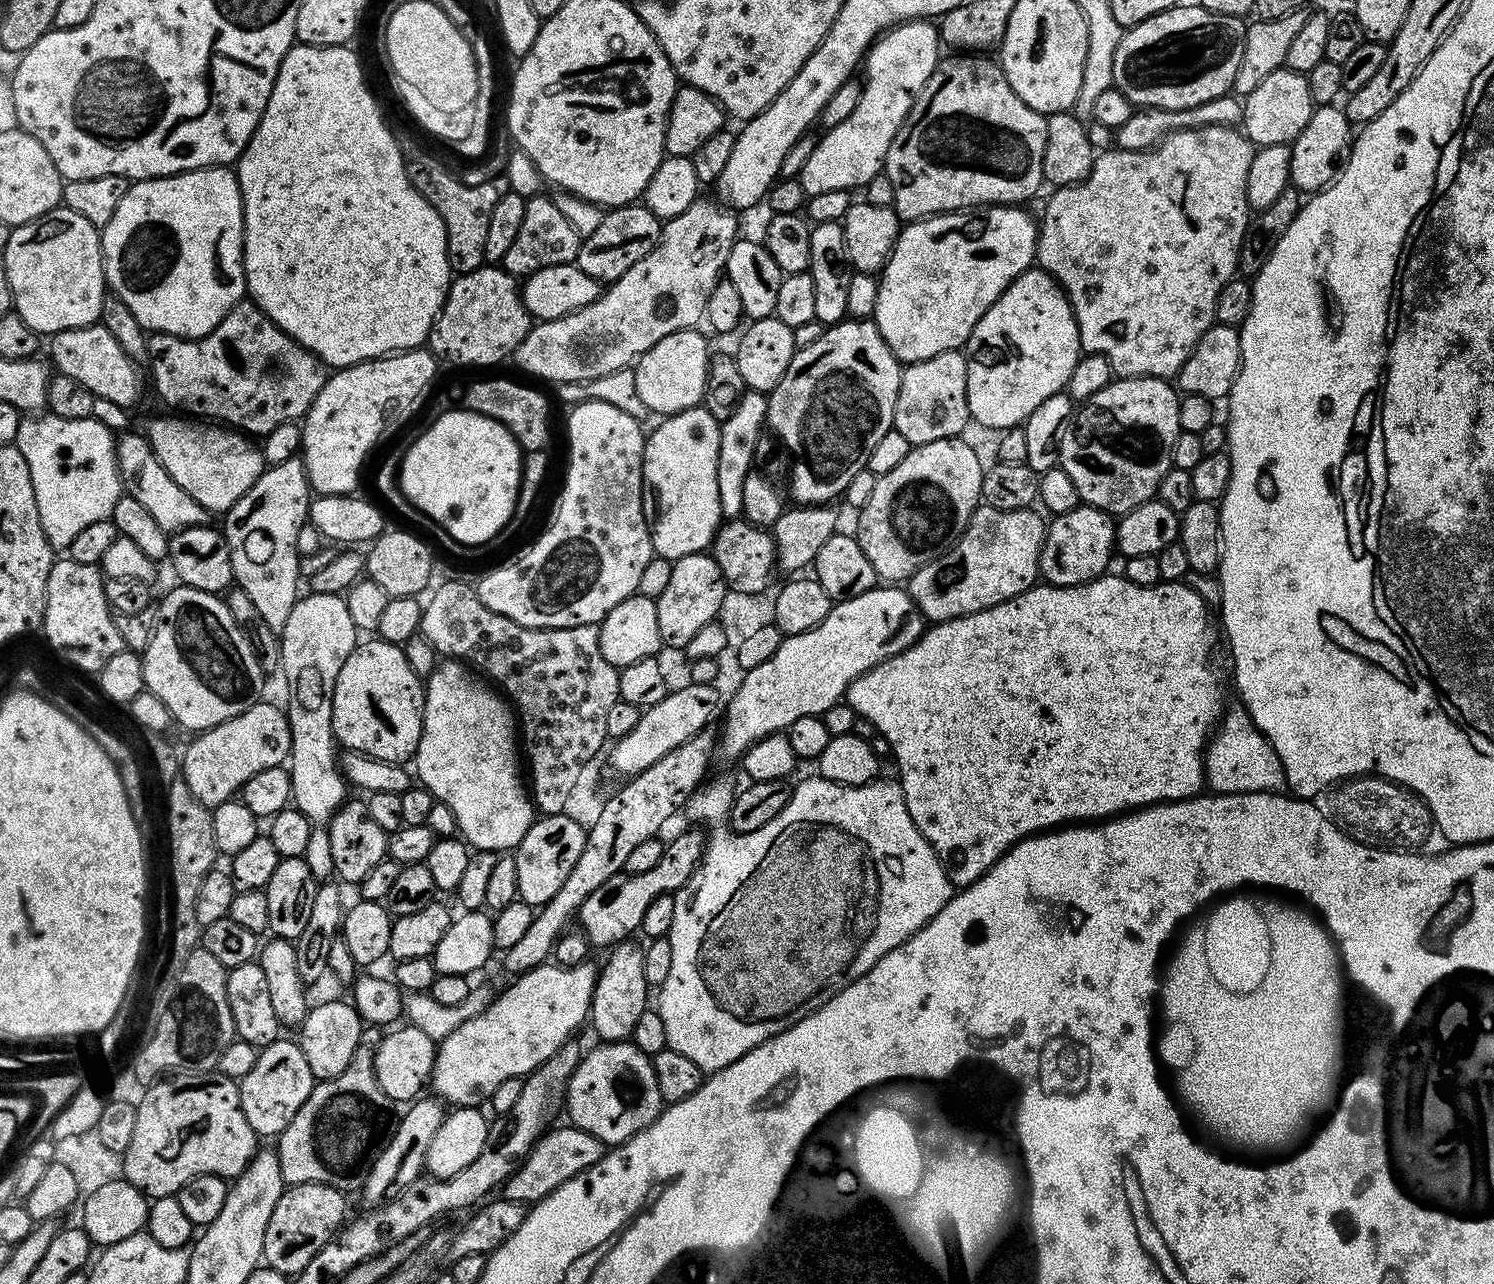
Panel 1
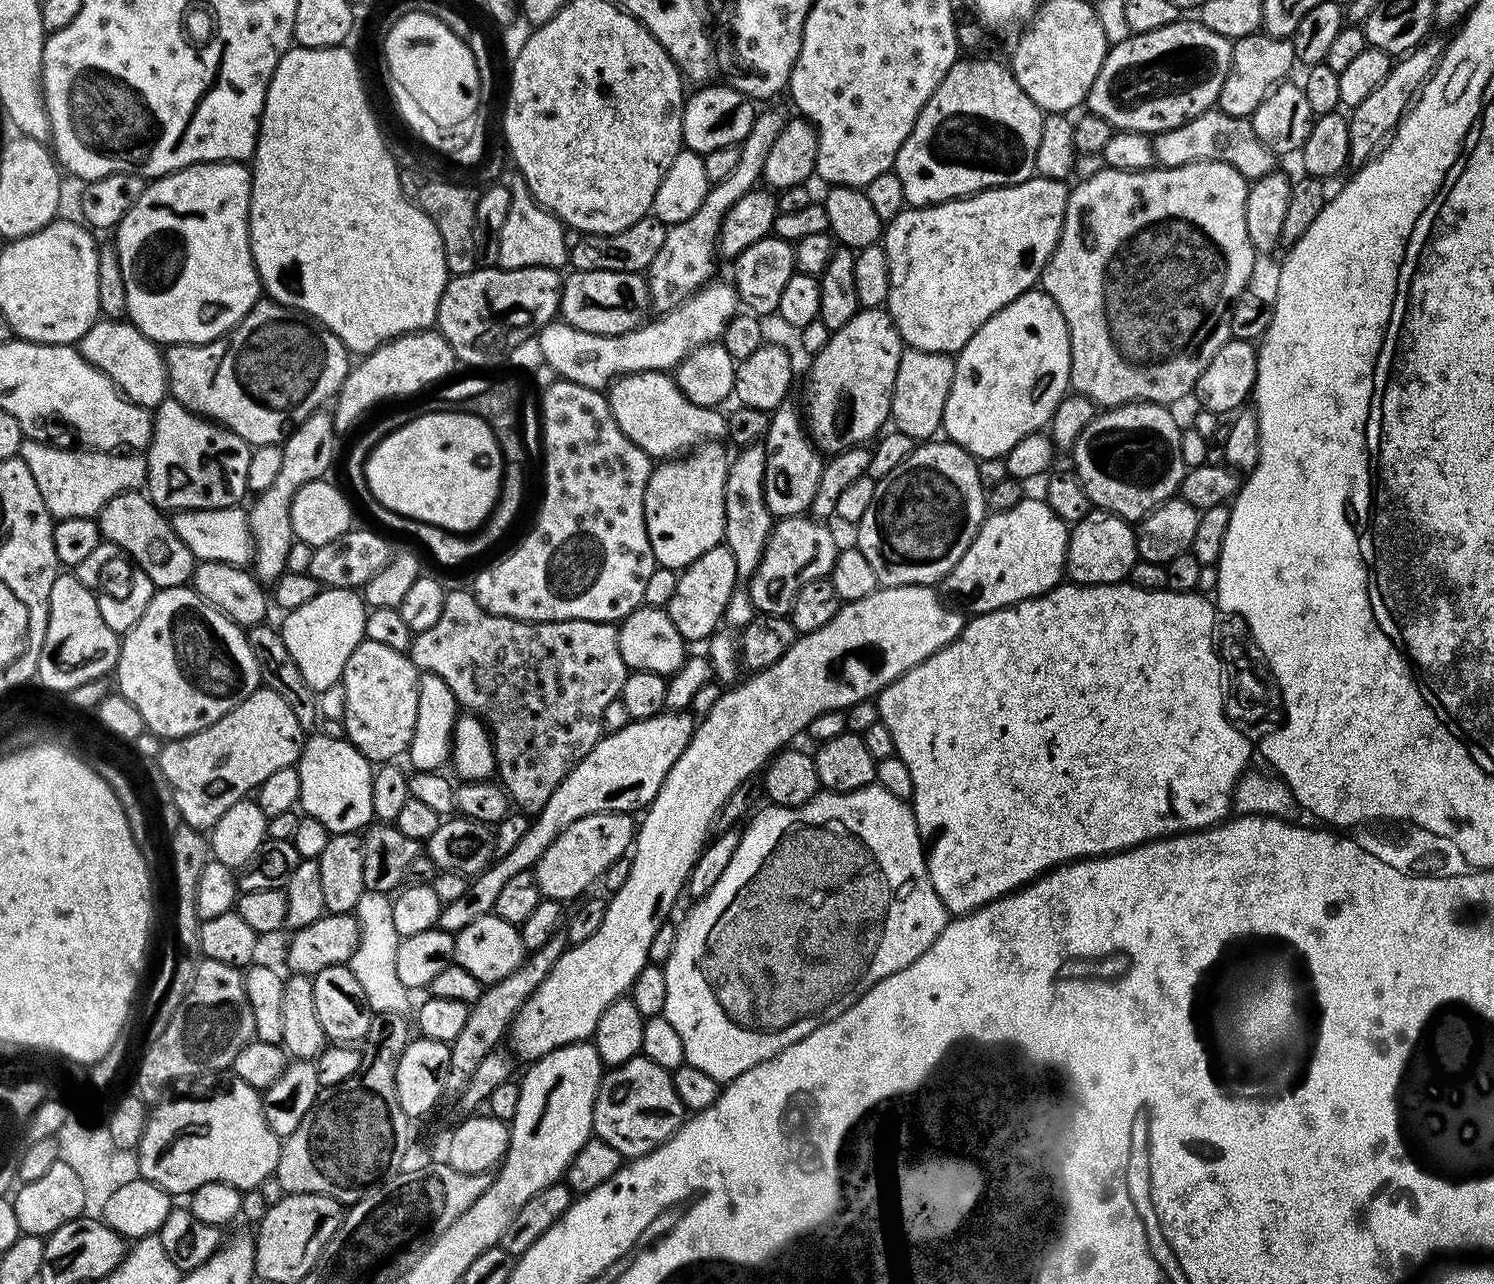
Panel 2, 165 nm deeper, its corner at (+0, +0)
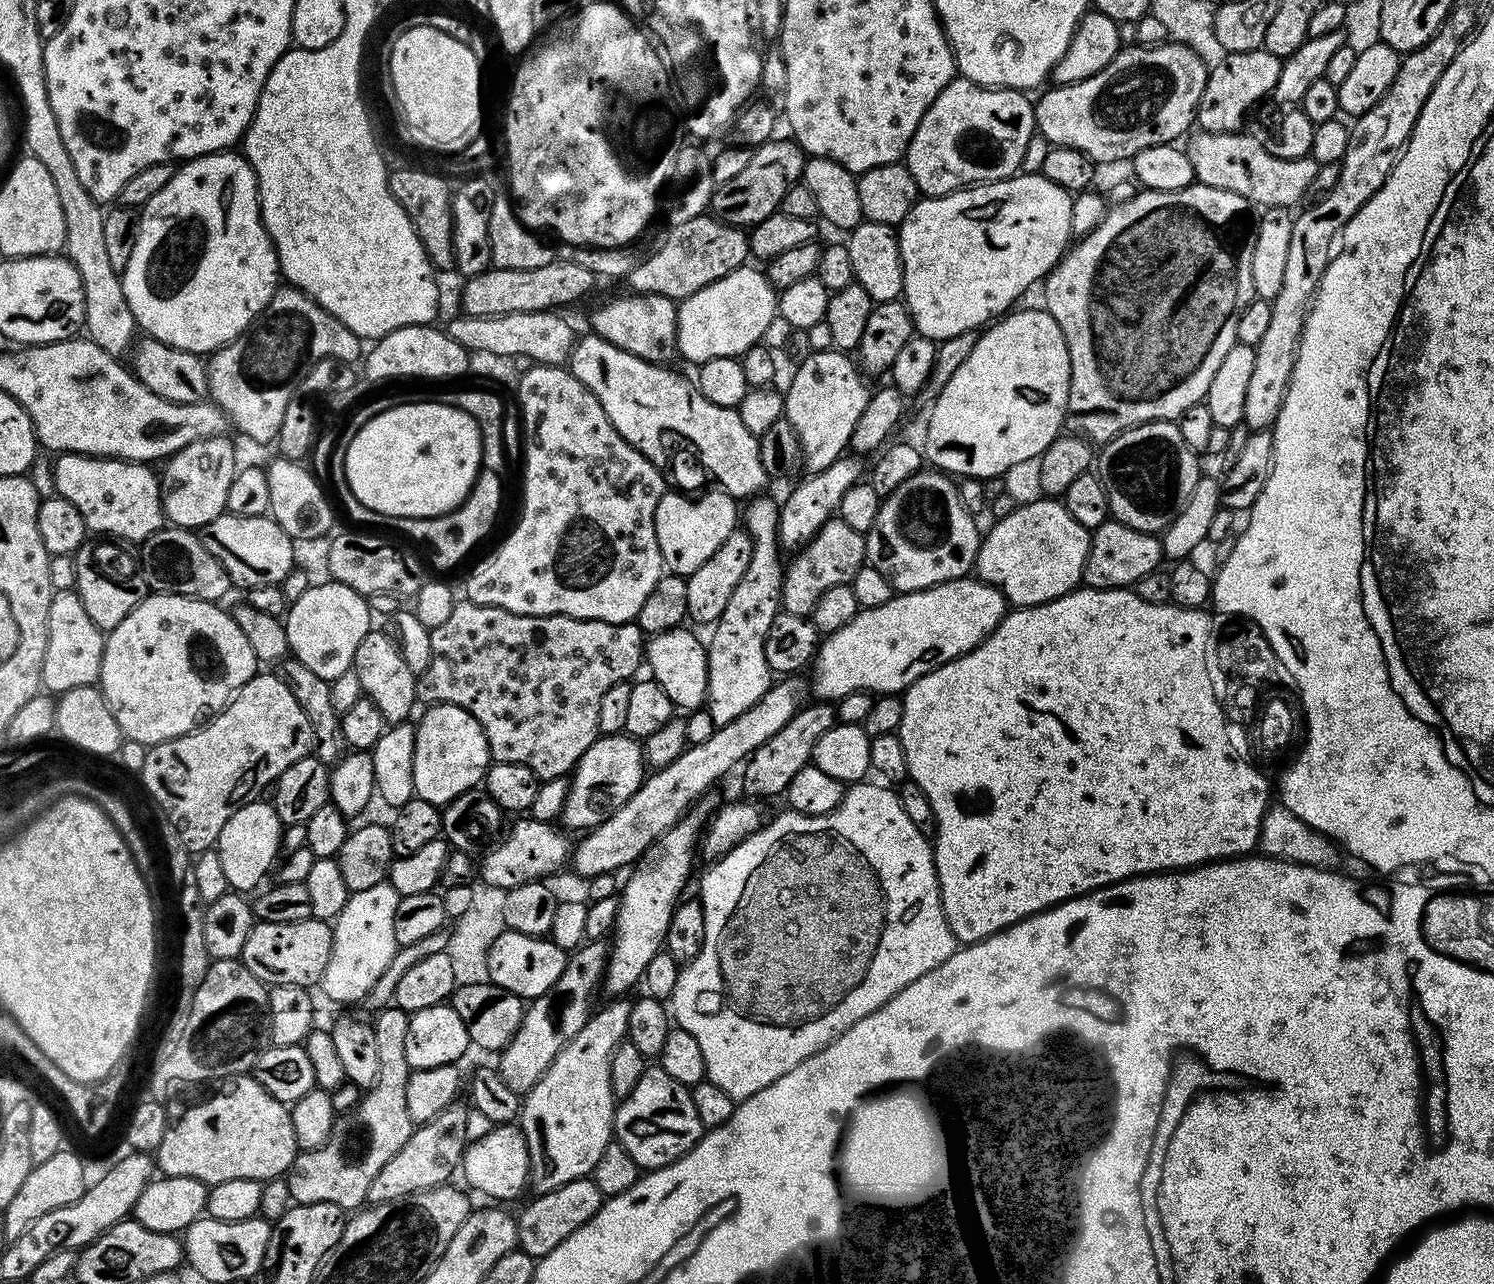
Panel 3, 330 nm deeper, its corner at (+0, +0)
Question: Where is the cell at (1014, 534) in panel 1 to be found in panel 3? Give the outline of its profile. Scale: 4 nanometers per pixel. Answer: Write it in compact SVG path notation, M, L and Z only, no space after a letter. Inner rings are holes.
M1041 498L1021 504L1014 514L991 526L980 541L974 572L985 584L998 589L1009 605L1029 608L1057 600L1081 587L1090 532L1070 518L1059 499Z

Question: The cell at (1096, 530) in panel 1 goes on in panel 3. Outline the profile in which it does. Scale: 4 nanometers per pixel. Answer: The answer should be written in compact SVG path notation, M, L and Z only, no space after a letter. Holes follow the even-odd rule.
M1110 518L1091 533L1083 583L1089 588L1131 589L1138 578L1146 578L1146 574L1157 571L1161 567L1160 560L1164 559L1164 545L1159 535L1134 530Z

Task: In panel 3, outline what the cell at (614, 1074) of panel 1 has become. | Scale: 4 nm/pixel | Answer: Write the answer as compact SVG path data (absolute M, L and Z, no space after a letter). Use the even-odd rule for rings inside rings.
M658 1066L645 1067L642 1078L638 1078L638 1086L616 1105L615 1139L642 1170L665 1168L682 1158L700 1141L705 1131L694 1110L689 1085L674 1082L674 1078Z

